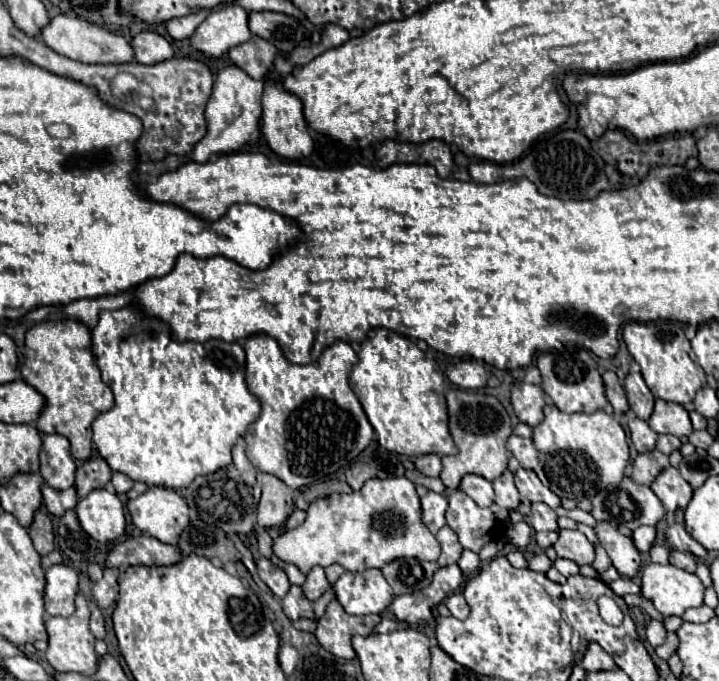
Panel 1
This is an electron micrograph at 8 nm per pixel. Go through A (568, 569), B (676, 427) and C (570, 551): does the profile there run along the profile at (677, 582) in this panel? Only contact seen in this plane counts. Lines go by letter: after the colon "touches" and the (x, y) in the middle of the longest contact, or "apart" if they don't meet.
A: apart
B: apart
C: apart

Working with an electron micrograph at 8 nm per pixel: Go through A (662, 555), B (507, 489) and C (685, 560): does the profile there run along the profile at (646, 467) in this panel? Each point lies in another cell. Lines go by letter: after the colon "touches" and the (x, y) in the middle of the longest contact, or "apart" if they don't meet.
A: apart
B: apart
C: apart

